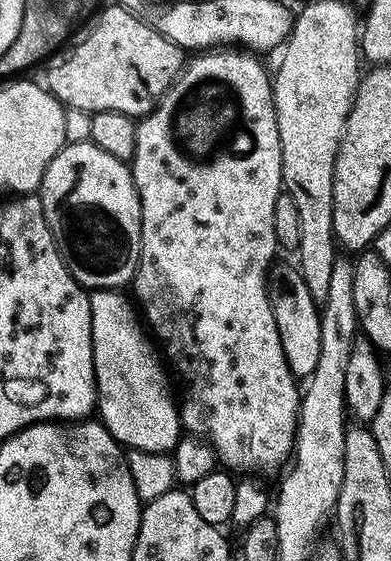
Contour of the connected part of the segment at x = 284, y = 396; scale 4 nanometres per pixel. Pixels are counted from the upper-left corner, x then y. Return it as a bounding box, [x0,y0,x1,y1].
[129,49,301,473]

